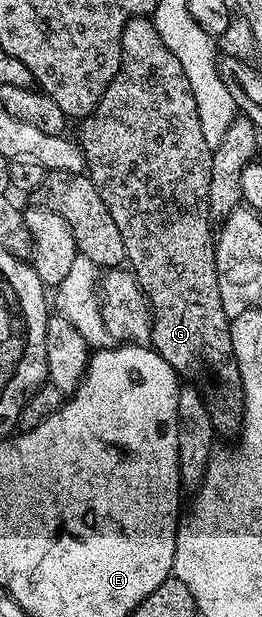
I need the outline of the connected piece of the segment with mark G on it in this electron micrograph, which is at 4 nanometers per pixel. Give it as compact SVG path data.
M133 16L126 22L122 30L122 58L118 66L118 74L114 82L102 94L98 106L90 115L83 117L78 143L84 151L84 162L87 175L92 177L98 194L102 194L102 202L106 202L106 210L110 210L110 218L114 218L114 226L118 226L118 234L122 234L124 254L127 267L130 269L144 296L148 300L148 307L152 313L152 338L151 347L156 349L166 362L180 377L181 381L191 382L204 397L208 411L212 413L212 426L217 433L225 432L226 435L235 437L244 424L244 383L238 370L238 362L234 358L234 346L232 345L232 326L230 318L222 310L222 298L218 294L218 278L216 277L216 249L214 247L214 223L208 206L210 194L210 174L212 173L212 148L206 144L206 138L202 136L204 125L202 123L202 108L196 104L192 97L190 86L183 74L182 64L174 56L170 49L163 45L158 30L152 24L148 16Z

